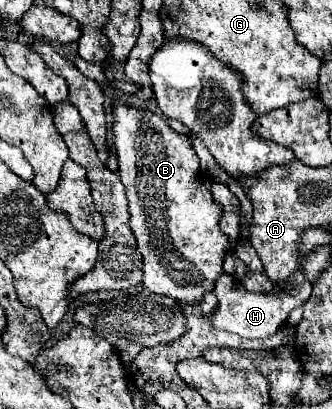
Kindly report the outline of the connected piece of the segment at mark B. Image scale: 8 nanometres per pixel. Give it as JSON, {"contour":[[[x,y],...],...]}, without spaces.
{"contour":[[[121,101],[115,103],[113,115],[119,177],[125,185],[129,201],[129,227],[137,239],[139,253],[143,255],[143,285],[151,293],[159,293],[175,301],[197,303],[205,295],[203,291],[213,291],[217,277],[223,273],[223,257],[233,249],[227,235],[219,229],[221,207],[211,199],[211,183],[205,183],[199,169],[199,157],[187,135],[173,131],[167,117],[147,109],[131,109]]]}

